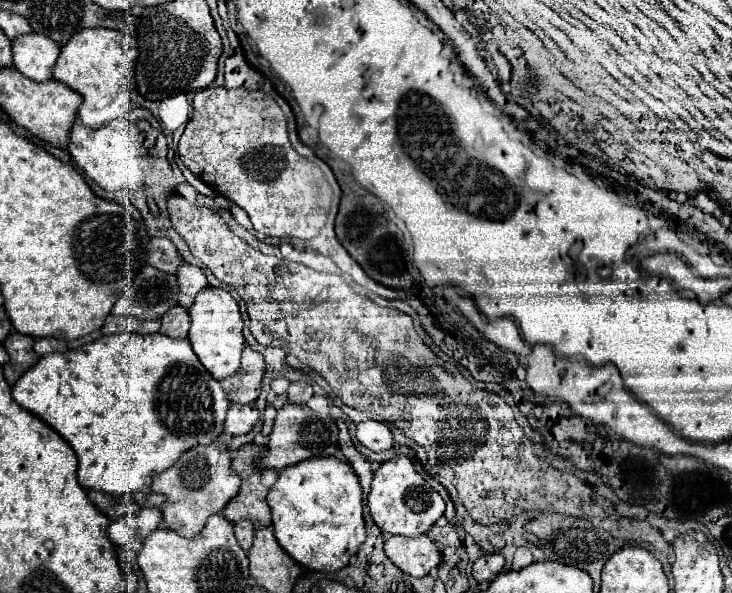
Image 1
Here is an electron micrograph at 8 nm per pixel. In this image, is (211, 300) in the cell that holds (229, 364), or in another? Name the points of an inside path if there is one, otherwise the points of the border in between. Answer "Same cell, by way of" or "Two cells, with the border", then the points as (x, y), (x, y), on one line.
Same cell, by way of (229, 354), (218, 313)

